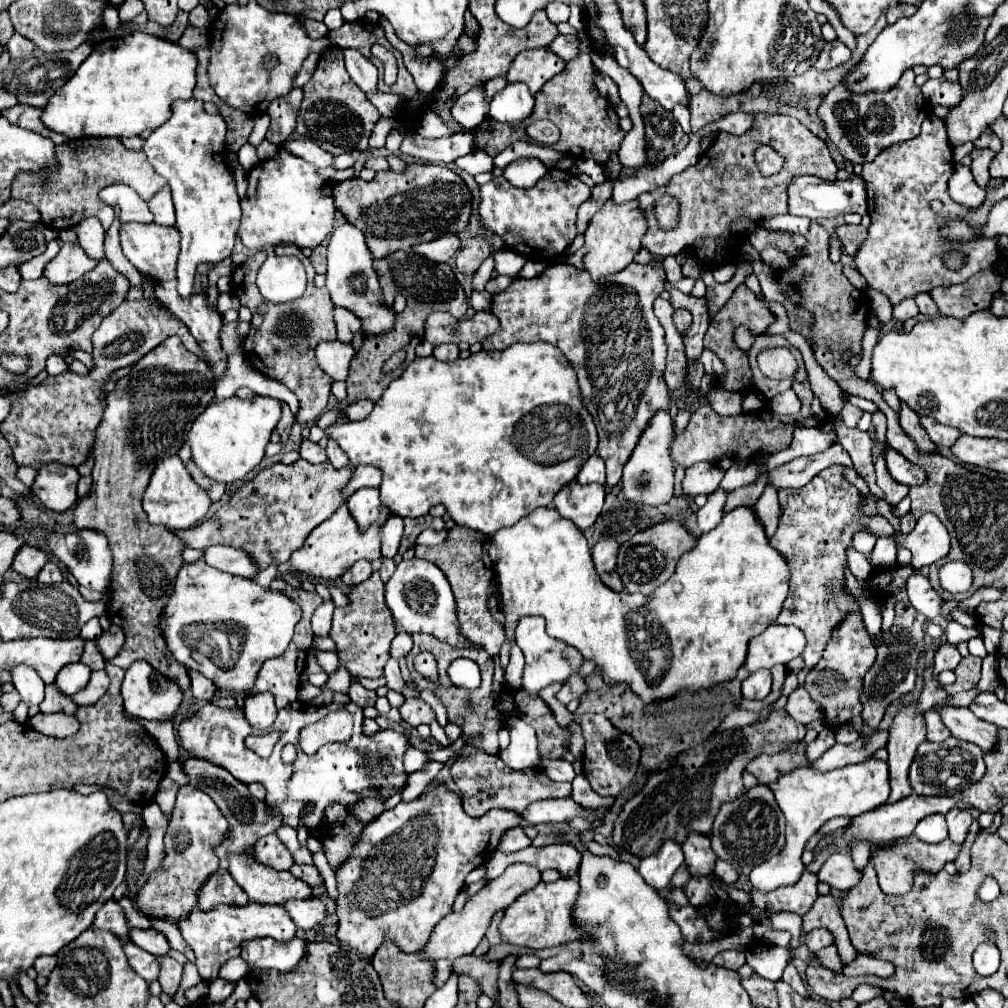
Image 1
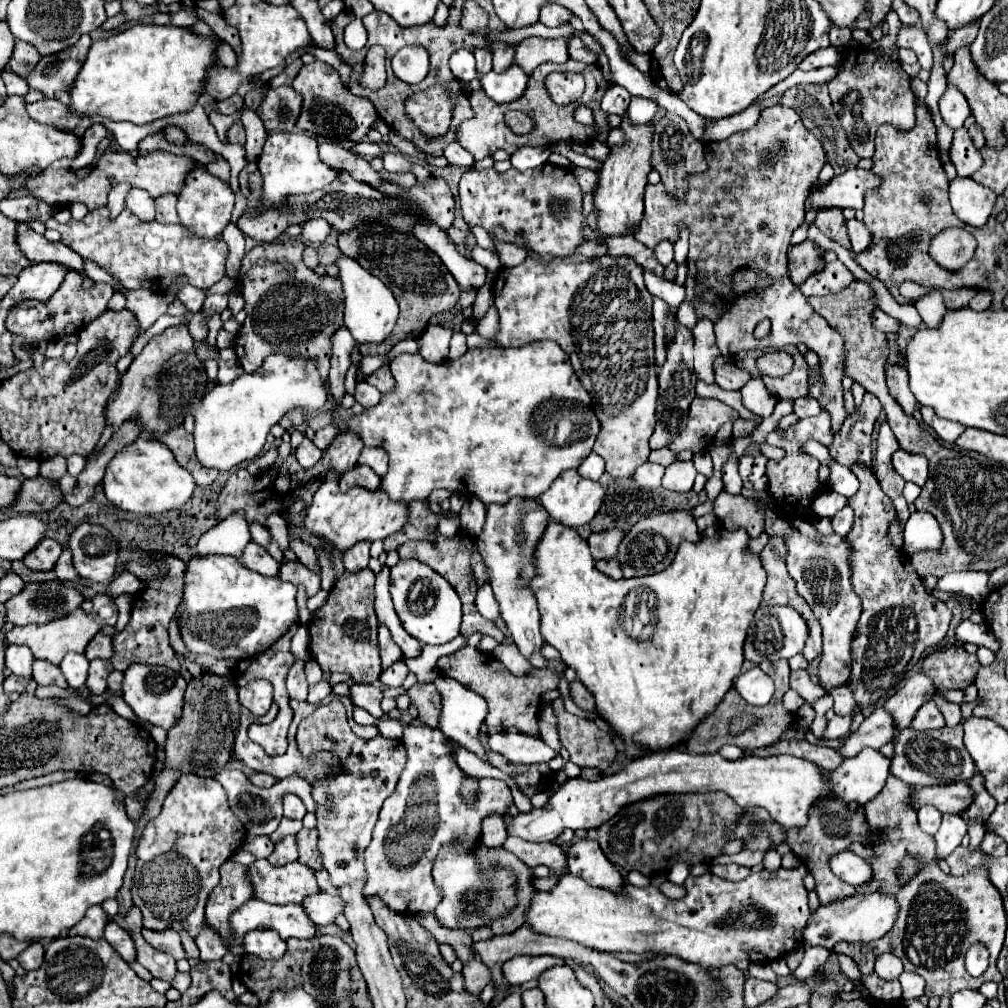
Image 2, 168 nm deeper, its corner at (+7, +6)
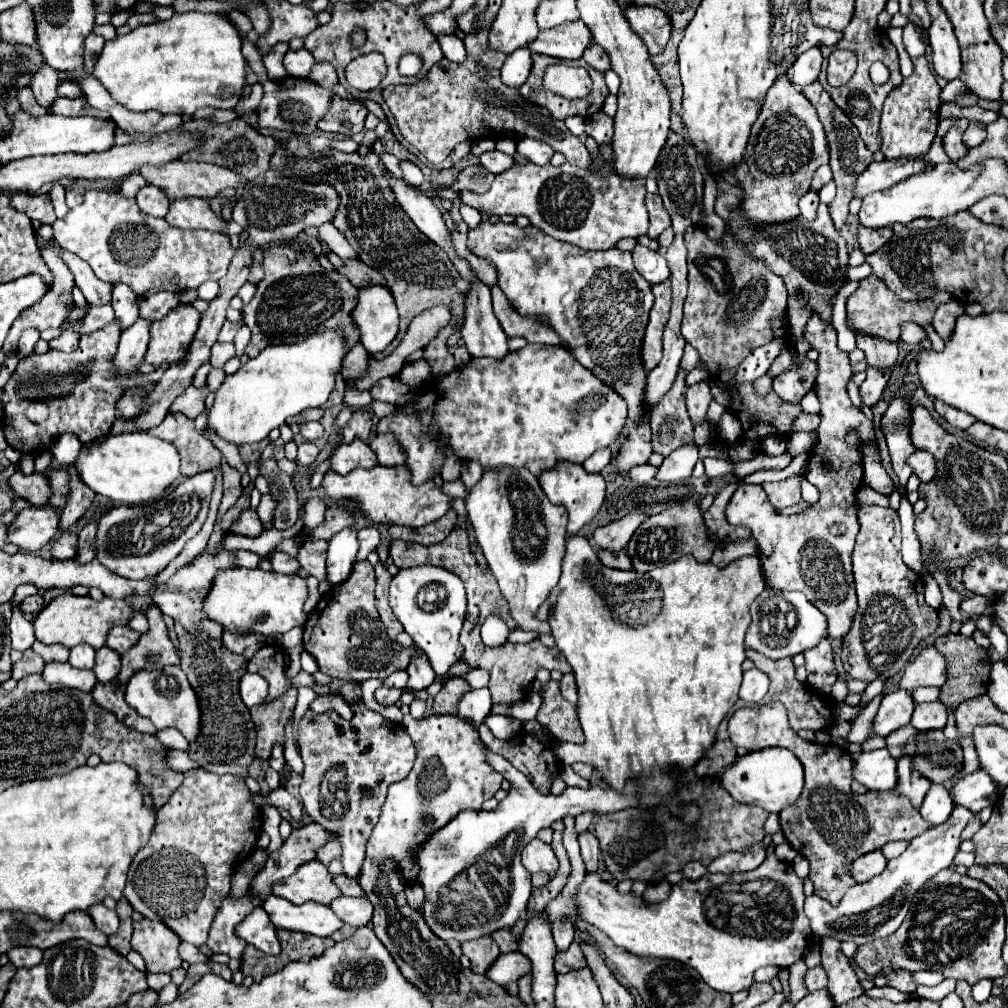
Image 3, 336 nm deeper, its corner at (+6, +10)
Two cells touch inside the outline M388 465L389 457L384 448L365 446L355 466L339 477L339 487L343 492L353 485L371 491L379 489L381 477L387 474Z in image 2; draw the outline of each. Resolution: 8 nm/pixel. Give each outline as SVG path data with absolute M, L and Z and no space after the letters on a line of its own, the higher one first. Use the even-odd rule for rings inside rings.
M365 446L360 453L357 464L370 466L376 474L384 477L388 471L389 457L384 448Z
M355 464L349 469L349 472L344 472L344 475L339 477L339 487L341 491L347 492L353 485L359 485L367 490L379 489L381 476L376 474L370 466Z

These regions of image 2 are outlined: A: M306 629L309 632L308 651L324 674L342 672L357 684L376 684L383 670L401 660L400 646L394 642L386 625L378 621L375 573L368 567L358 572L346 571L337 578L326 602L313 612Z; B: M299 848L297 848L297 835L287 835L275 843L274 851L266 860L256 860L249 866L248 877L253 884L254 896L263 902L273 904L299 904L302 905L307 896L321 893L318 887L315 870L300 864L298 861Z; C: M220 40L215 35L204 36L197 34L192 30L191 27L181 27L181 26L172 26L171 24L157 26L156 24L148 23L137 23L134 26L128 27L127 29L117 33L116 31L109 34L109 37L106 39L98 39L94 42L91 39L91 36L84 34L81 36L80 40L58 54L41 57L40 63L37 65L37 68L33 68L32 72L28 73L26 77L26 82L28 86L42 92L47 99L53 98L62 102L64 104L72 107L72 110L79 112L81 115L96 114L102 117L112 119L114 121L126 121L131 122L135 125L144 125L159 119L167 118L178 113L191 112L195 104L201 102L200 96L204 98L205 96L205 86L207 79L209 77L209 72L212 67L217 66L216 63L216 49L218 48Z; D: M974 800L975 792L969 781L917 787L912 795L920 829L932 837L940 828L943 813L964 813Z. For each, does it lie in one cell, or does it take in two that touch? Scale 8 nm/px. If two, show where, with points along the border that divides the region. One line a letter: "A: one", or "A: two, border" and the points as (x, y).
A: two, border (379, 623), (376, 636), (383, 669)
B: two, border (266, 859), (273, 865), (283, 865), (296, 861)
C: two, border (93, 42), (68, 93), (69, 104)
D: two, border (916, 810), (925, 804), (929, 804), (936, 807), (942, 813)

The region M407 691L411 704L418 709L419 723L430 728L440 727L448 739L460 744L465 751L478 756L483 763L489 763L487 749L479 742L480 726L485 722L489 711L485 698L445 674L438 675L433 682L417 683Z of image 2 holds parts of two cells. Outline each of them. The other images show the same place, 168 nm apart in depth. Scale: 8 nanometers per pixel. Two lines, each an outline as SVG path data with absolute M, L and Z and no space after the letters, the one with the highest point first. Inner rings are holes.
M445 674L438 675L433 683L442 695L442 711L439 717L440 729L443 730L448 739L460 744L465 751L472 752L473 755L483 760L483 763L489 763L487 749L479 742L480 726L485 722L489 711L486 699L470 690L470 688L465 687L465 685L460 684L451 676L445 676Z
M420 682L407 691L411 704L418 709L418 722L430 728L438 728L442 711L442 695L436 685L433 682Z

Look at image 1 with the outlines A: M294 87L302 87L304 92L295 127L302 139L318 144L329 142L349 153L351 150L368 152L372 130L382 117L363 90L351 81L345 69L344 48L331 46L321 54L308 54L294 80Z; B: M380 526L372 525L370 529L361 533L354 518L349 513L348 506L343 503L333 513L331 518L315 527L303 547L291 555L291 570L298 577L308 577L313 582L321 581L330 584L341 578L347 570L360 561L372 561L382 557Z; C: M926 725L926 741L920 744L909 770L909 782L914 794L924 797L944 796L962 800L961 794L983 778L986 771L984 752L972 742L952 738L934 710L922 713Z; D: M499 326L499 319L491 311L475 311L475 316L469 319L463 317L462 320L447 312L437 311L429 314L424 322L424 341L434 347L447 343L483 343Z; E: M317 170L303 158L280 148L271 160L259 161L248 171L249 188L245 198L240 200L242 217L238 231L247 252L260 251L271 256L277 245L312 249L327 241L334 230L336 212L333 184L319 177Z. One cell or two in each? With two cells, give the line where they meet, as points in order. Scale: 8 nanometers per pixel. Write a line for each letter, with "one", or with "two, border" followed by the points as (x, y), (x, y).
A: two, border (320, 54), (311, 76), (302, 87)
B: one
C: two, border (950, 737), (948, 736), (939, 743), (926, 741)
D: one
E: one

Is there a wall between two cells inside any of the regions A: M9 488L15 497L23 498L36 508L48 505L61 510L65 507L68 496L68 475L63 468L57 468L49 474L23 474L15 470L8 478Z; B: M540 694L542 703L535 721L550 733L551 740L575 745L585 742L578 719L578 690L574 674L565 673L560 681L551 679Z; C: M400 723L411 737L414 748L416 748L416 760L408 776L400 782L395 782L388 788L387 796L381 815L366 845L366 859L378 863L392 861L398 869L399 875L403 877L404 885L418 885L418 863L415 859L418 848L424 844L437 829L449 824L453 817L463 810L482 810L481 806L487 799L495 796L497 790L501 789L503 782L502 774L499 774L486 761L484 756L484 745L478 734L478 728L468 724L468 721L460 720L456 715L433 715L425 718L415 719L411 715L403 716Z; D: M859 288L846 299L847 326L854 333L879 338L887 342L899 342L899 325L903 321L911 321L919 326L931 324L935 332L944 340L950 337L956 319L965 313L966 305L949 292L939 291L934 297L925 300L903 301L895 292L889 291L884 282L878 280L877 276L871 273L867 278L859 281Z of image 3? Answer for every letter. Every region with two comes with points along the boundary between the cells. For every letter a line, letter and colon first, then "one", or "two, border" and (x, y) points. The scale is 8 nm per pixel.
A: two, border (46, 474), (48, 486), (51, 490), (51, 495), (47, 501), (48, 504)
B: two, border (560, 681), (560, 693), (568, 701), (575, 704)
C: one
D: two, border (952, 297), (935, 309), (930, 323)

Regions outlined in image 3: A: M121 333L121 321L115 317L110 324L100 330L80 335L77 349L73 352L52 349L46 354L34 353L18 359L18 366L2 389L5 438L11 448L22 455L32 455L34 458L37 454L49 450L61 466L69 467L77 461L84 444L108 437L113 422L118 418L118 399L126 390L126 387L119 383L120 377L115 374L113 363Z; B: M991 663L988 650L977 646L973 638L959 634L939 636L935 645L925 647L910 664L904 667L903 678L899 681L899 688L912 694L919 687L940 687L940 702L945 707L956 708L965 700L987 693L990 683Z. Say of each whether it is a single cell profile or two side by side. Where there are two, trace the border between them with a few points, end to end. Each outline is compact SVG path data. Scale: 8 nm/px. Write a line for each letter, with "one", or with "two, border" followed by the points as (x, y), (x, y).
A: two, border (83, 444), (70, 430), (67, 430), (56, 438), (50, 450)
B: two, border (934, 646), (944, 659), (946, 667), (946, 679), (940, 687)

